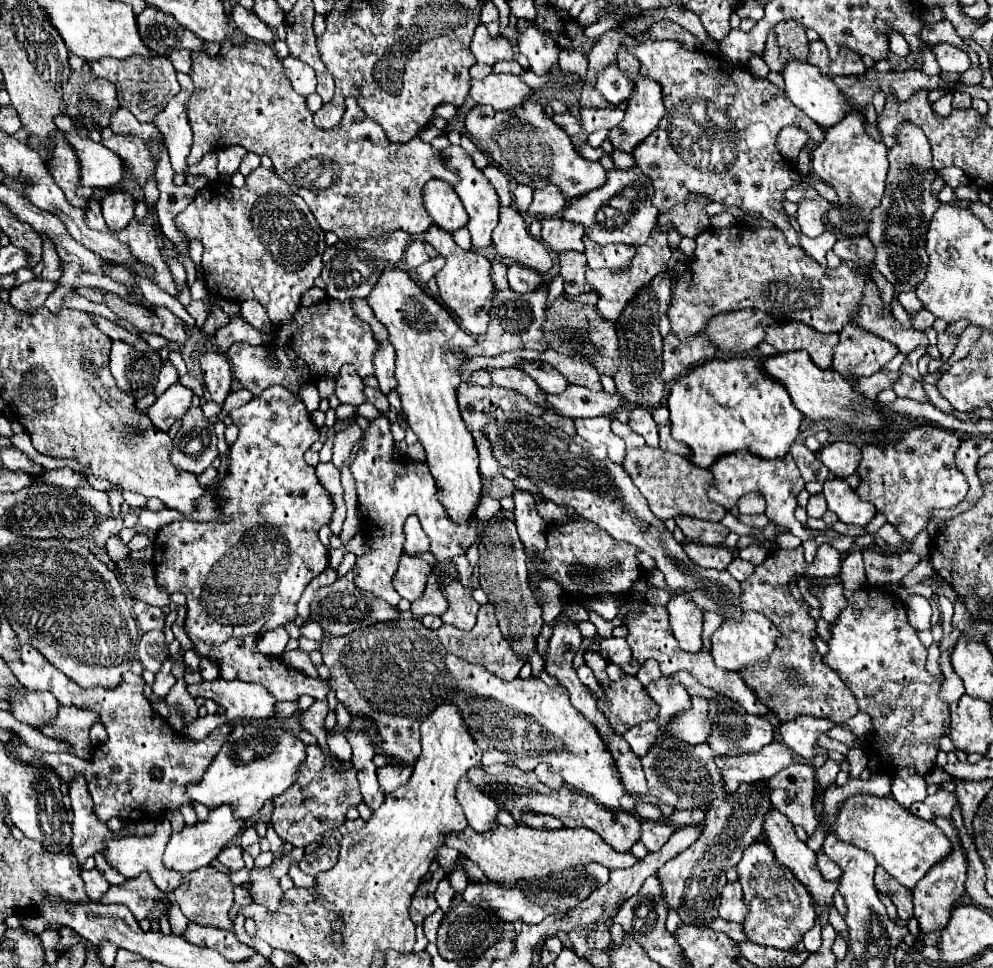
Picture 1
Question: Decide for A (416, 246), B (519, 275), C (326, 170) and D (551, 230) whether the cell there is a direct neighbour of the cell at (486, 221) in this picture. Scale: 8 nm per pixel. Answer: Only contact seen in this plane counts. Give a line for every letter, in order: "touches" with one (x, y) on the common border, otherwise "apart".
A: apart
B: apart
C: touches (449, 169)
D: apart

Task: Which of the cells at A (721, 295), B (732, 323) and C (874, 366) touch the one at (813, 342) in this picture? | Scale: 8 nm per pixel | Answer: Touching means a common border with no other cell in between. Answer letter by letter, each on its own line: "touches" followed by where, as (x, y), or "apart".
A: touches (809, 326)
B: touches (767, 327)
C: touches (833, 350)

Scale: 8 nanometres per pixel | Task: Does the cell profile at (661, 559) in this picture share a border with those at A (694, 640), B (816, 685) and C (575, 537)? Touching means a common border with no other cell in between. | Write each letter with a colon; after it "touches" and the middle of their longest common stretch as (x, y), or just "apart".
A: touches (692, 603)
B: touches (740, 598)
C: touches (612, 536)

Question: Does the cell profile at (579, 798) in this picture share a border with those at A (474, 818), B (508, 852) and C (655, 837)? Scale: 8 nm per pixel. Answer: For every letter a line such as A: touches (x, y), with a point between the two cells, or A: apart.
A: touches (494, 801)
B: touches (599, 836)
C: touches (638, 830)

